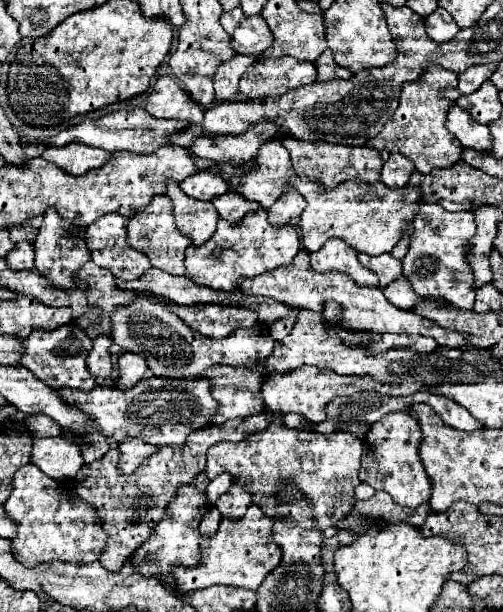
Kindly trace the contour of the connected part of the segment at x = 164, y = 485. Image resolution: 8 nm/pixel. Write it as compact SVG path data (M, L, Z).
M262 413L246 417L246 419L232 419L232 421L226 421L224 425L206 425L190 433L182 449L170 449L170 445L158 447L158 451L150 459L146 459L134 471L134 475L118 473L116 469L118 451L116 449L110 449L106 457L90 465L82 465L74 479L74 489L84 501L88 501L88 505L96 509L98 521L108 533L106 547L102 549L102 555L98 557L102 567L110 569L112 573L118 573L118 569L122 569L130 553L134 553L134 549L138 549L138 545L142 545L142 541L146 541L146 537L152 533L156 521L164 513L166 503L170 503L170 499L174 497L176 487L182 483L192 483L200 475L200 471L204 471L208 447L224 439L242 441L242 437L254 431L262 431L266 425L268 423Z

